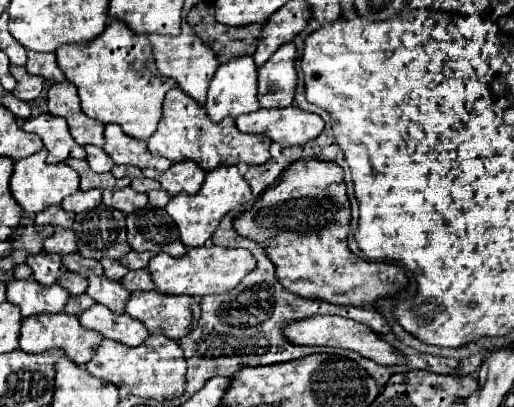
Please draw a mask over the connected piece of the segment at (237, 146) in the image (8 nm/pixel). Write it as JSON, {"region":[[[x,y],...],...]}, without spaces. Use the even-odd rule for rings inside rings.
{"region":[[[177,87],[167,93],[163,103],[163,119],[157,131],[147,141],[147,149],[153,155],[167,157],[173,163],[191,159],[203,171],[213,171],[221,165],[237,165],[239,161],[245,161],[247,165],[261,165],[271,157],[269,147],[271,147],[271,139],[267,139],[265,135],[259,137],[237,131],[233,119],[223,119],[219,123],[213,123],[207,111]]]}

